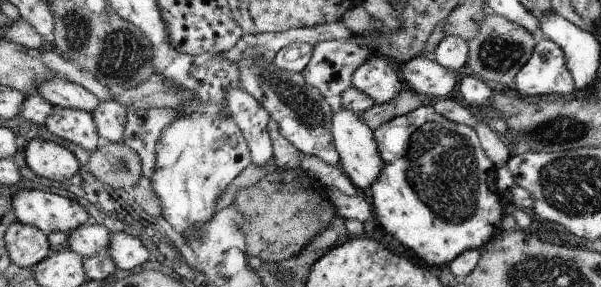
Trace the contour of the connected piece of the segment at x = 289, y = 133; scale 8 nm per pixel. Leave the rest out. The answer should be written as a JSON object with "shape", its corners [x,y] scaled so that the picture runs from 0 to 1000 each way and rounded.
{"shape":[[[399,139],[393,164],[404,185],[404,202],[393,216],[394,237],[398,237],[399,300],[424,348],[429,348],[438,376],[443,376],[451,415],[461,422],[466,463],[502,540],[524,544],[547,578],[561,578],[566,544],[557,523],[554,474],[551,474],[554,383],[542,355],[542,341],[534,334],[534,321],[511,300],[501,254],[474,251],[471,237],[461,233],[461,223],[446,213],[438,188],[443,171],[439,160],[419,160],[419,153]]]}

